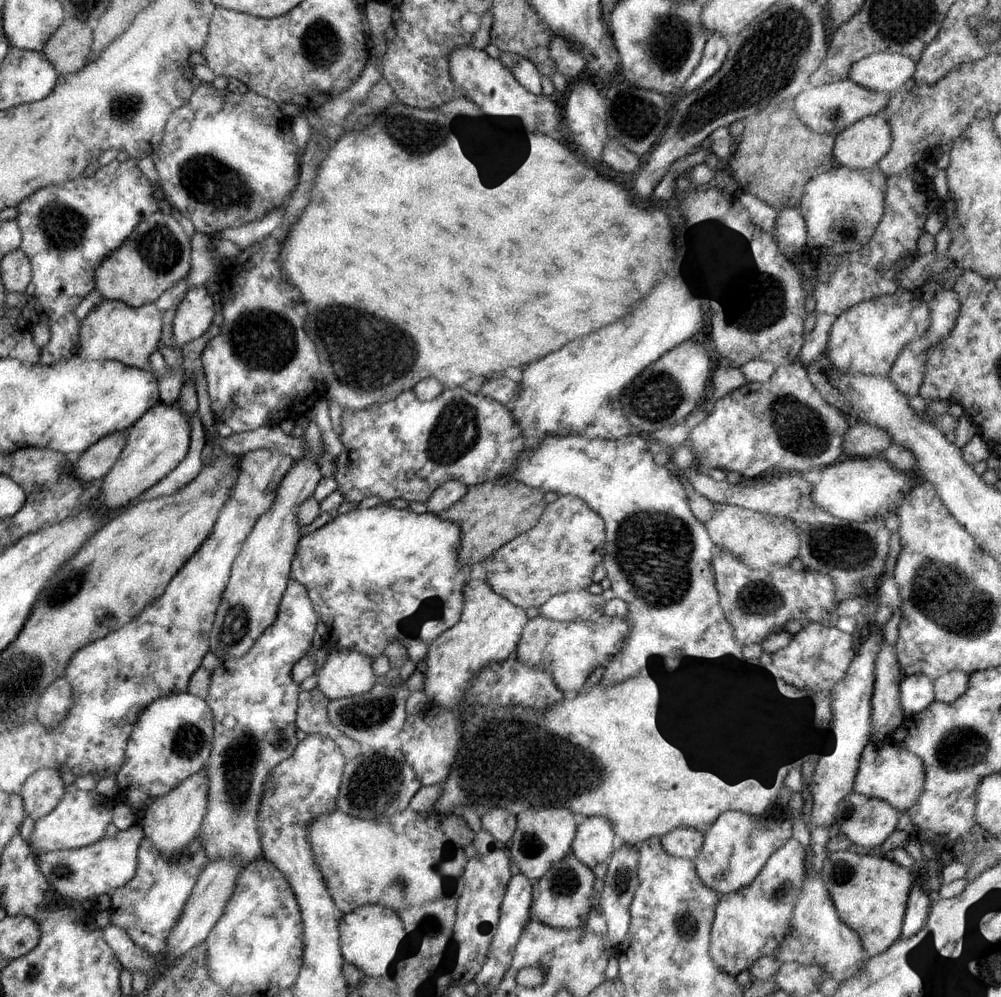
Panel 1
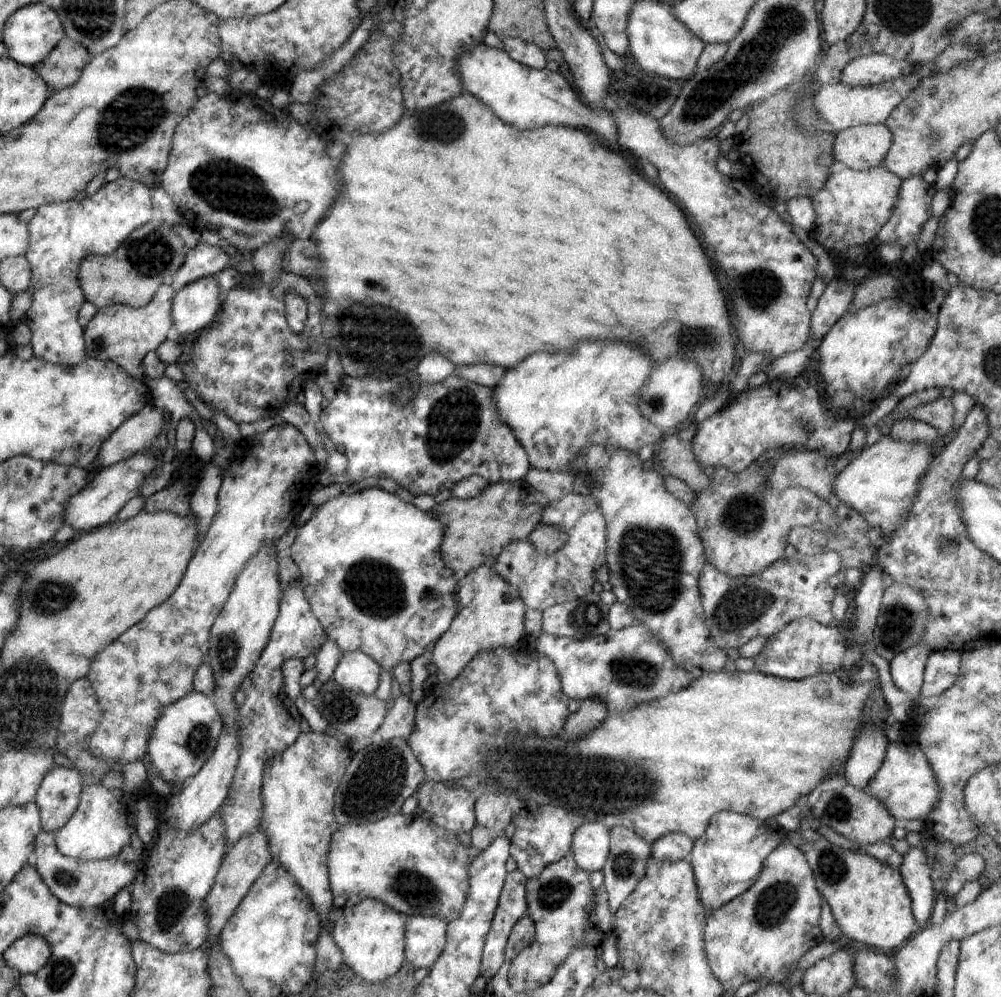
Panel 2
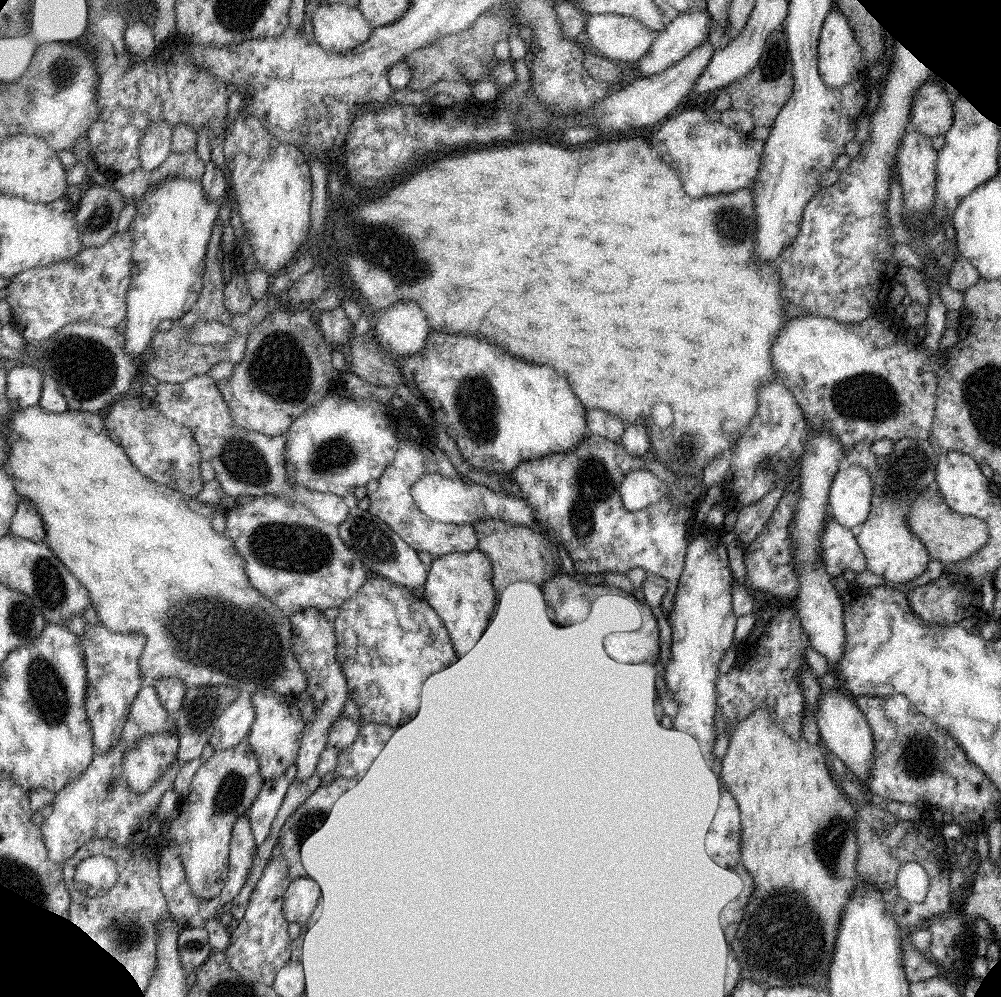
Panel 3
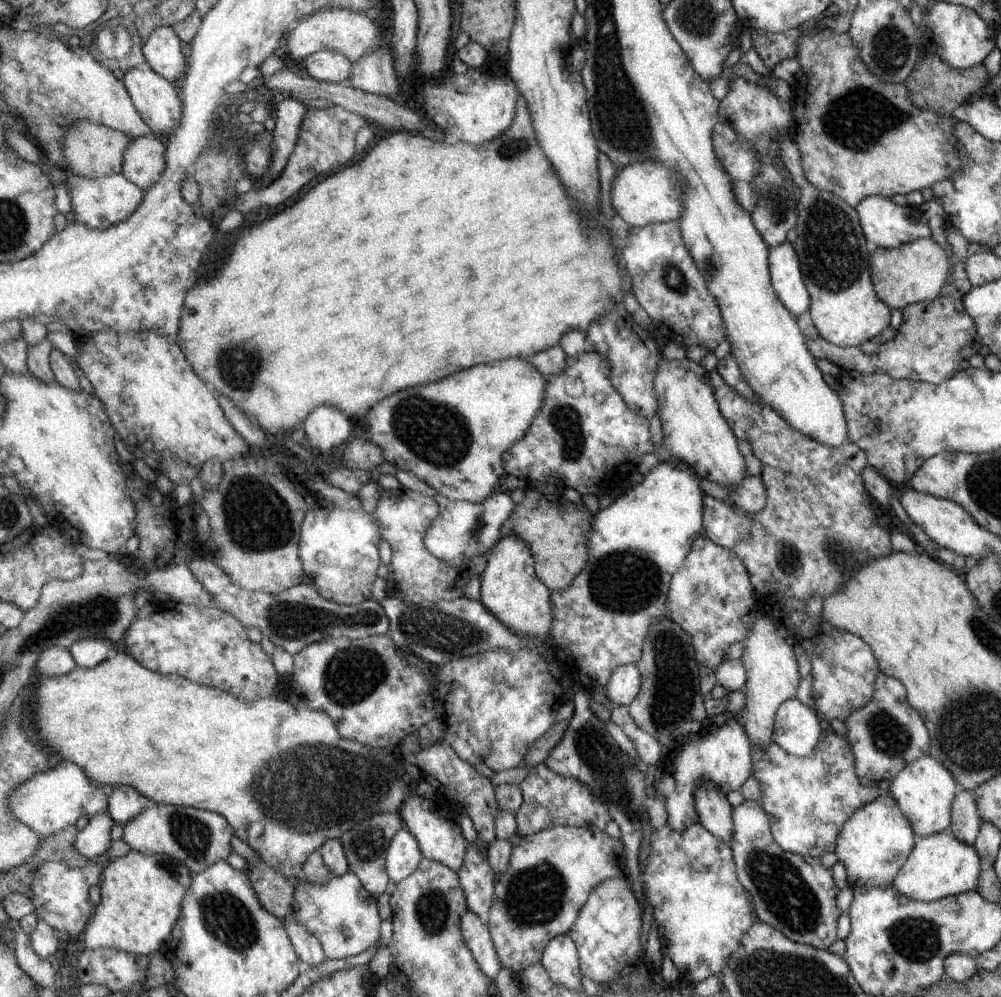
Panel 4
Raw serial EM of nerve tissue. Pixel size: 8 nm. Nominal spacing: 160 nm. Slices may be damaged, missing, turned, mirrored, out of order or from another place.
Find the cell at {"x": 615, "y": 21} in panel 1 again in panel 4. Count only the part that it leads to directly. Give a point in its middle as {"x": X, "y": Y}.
{"x": 331, "y": 67}

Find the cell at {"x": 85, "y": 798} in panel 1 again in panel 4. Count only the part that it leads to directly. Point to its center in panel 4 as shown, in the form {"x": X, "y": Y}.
{"x": 872, "y": 843}

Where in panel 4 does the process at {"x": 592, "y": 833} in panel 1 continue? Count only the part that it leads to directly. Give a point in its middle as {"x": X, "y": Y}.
{"x": 403, "y": 855}

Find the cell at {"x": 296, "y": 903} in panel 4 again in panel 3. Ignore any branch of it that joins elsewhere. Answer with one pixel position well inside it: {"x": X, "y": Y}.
{"x": 150, "y": 758}

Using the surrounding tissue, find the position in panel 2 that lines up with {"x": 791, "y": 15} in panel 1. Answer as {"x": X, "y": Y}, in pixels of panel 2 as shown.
{"x": 795, "y": 9}

